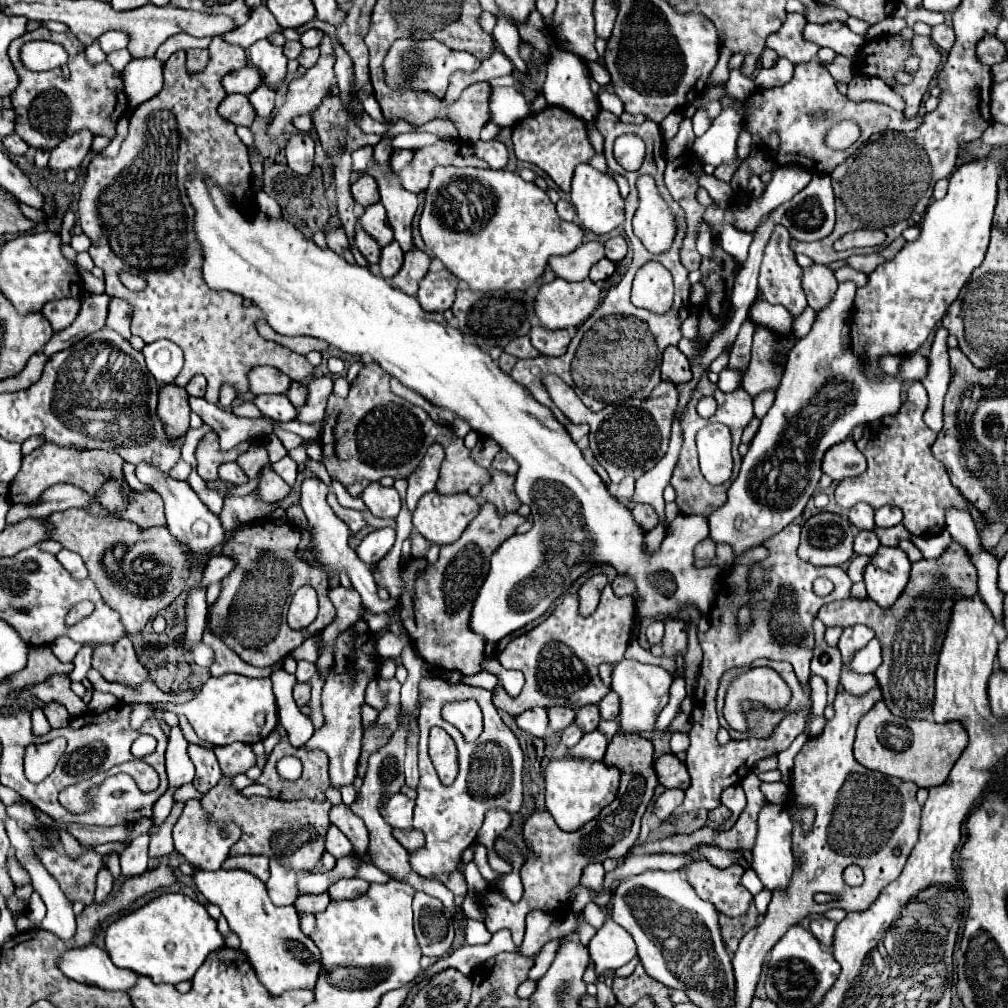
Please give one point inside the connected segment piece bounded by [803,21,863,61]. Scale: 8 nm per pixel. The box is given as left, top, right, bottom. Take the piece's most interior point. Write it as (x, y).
(836, 35)

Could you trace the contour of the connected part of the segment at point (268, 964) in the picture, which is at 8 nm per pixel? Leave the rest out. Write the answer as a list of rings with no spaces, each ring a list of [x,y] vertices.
[[[231,869],[231,871],[197,871],[193,875],[195,887],[205,895],[209,903],[215,903],[225,915],[233,933],[241,939],[241,951],[251,961],[259,981],[273,993],[281,995],[289,989],[313,989],[319,977],[319,949],[313,941],[301,933],[295,907],[277,907],[269,901],[265,883],[255,875]]]

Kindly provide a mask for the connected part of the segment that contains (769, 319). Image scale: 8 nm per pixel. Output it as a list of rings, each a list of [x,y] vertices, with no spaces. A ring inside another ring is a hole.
[[[757,299],[749,307],[749,319],[755,325],[765,325],[767,329],[773,329],[773,333],[779,335],[789,335],[793,325],[793,317],[783,305],[771,305],[763,299]]]

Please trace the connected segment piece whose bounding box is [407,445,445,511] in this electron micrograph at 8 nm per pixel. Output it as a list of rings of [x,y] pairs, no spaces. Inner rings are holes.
[[[433,445],[425,453],[419,467],[409,475],[409,479],[407,479],[409,481],[409,489],[407,489],[407,507],[409,507],[409,511],[415,509],[421,495],[435,489],[435,483],[439,479],[439,467],[441,467],[443,459],[445,459],[445,451],[441,449],[441,445]]]

